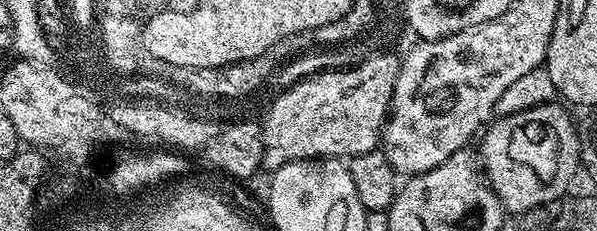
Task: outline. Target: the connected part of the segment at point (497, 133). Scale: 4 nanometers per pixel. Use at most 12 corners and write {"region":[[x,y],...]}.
{"region":[[556,100],[497,117],[478,162],[509,215],[563,199],[580,132]]}

